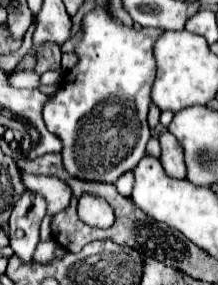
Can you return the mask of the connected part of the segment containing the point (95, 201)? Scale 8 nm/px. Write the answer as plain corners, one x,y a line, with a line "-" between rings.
83,194
77,204
79,218
93,228
109,228
113,218
113,208
107,200
95,194

